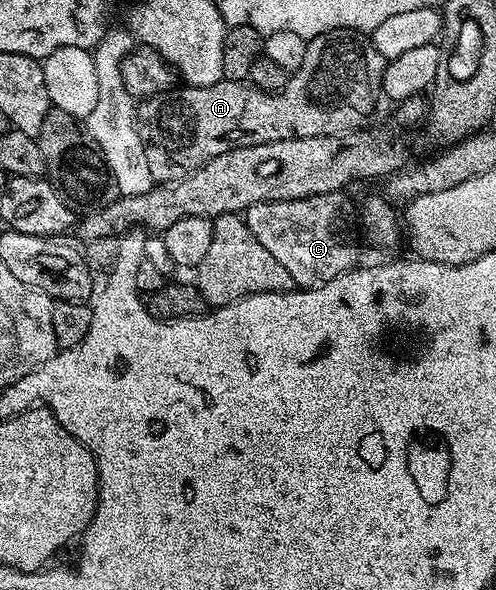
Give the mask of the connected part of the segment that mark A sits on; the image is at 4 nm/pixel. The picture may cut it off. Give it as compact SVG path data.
M337 28L313 37L307 43L304 62L300 62L297 72L289 73L280 95L265 92L246 80L223 78L212 86L178 86L161 96L147 96L137 105L136 123L144 154L148 158L148 170L152 170L154 181L167 184L192 175L197 168L228 150L292 138L341 136L343 132L365 129L371 123L370 115L373 114L378 100L380 101L382 75L387 63L380 50L376 50L373 39L352 28Z

